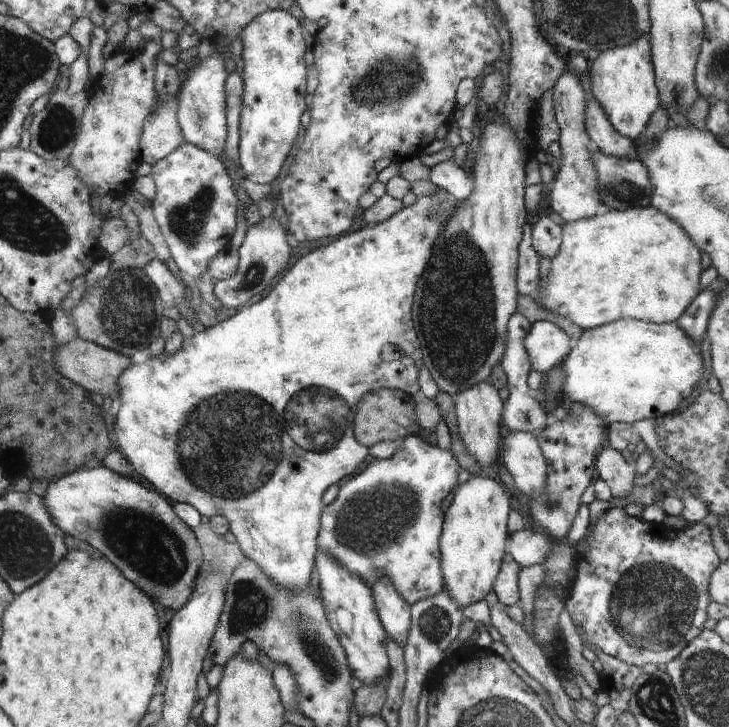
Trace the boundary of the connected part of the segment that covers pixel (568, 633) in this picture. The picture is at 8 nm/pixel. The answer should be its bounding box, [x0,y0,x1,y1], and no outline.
[560,609,600,692]

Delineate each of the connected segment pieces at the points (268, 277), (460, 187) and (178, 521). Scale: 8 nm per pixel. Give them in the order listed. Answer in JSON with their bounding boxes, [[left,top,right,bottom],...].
[[212,203,291,308],[429,159,474,201],[45,466,203,612]]

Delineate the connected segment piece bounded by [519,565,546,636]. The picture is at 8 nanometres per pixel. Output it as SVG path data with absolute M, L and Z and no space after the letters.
M532 565L521 567L519 572L519 601L524 612L524 620L521 624L531 636L532 611L534 610L534 597L537 595L537 587L544 581L546 566Z

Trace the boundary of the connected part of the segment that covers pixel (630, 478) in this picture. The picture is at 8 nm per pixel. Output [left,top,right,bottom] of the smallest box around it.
[597,447,635,505]

